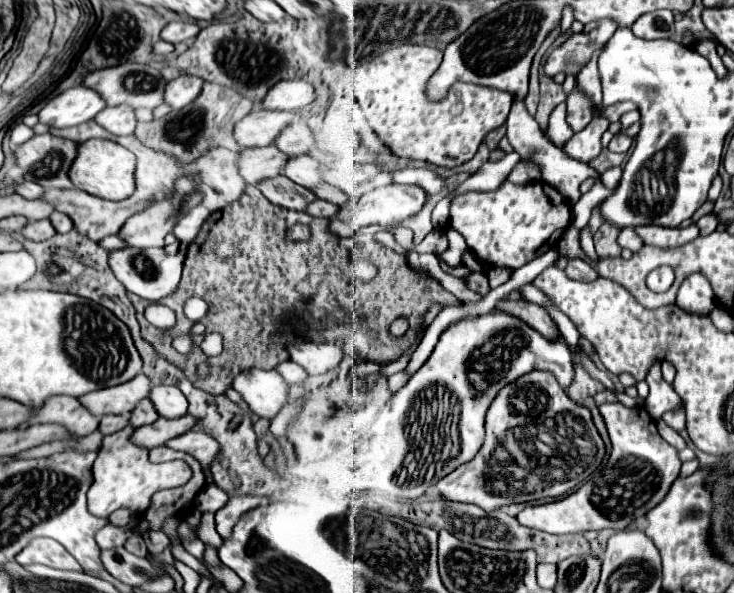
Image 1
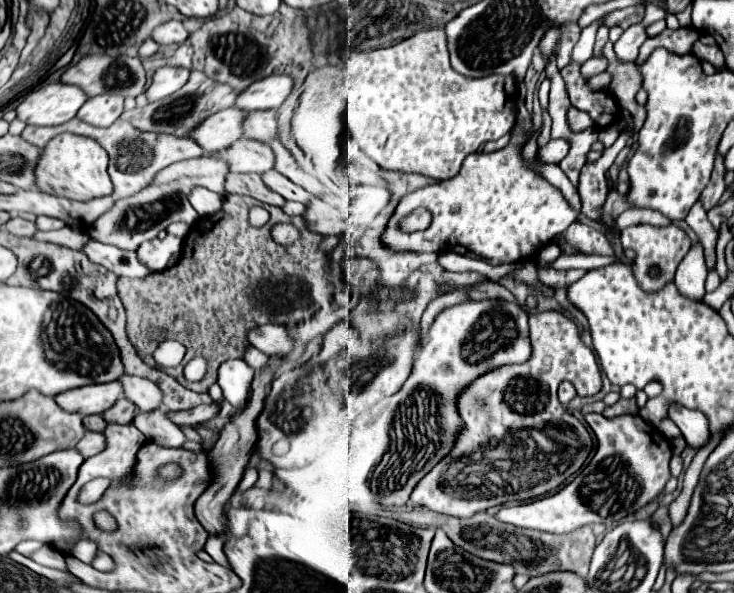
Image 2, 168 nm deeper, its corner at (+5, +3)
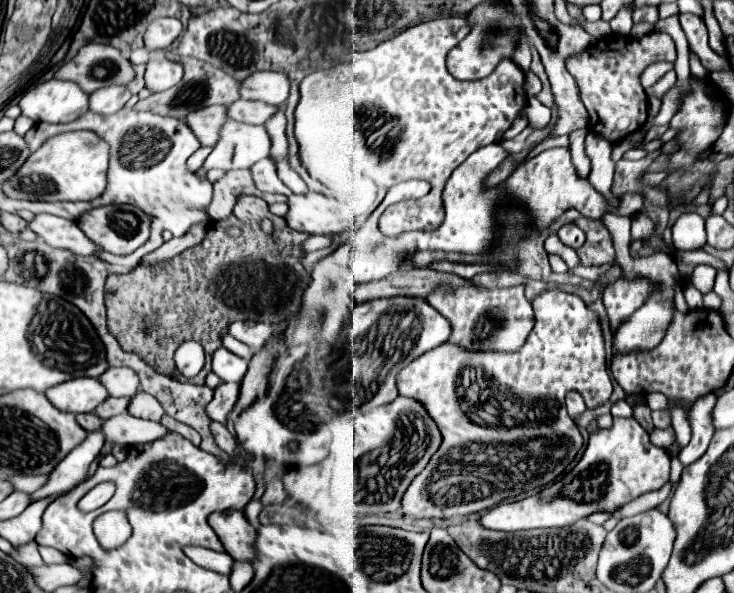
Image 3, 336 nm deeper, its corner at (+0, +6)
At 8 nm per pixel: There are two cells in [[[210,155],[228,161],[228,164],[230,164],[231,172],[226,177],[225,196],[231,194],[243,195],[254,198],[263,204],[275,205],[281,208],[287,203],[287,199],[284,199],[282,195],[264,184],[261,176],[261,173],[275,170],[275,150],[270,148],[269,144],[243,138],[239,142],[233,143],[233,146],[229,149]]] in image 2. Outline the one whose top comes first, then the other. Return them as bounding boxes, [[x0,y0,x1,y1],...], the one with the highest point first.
[[212,138,275,173],[225,172,287,208]]

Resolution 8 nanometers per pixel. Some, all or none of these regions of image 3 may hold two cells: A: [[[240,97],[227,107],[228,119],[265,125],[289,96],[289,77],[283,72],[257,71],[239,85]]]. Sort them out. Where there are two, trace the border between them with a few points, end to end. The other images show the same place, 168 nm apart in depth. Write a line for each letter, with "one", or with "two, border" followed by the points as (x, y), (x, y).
A: two, border (240, 97), (263, 101), (278, 107)

